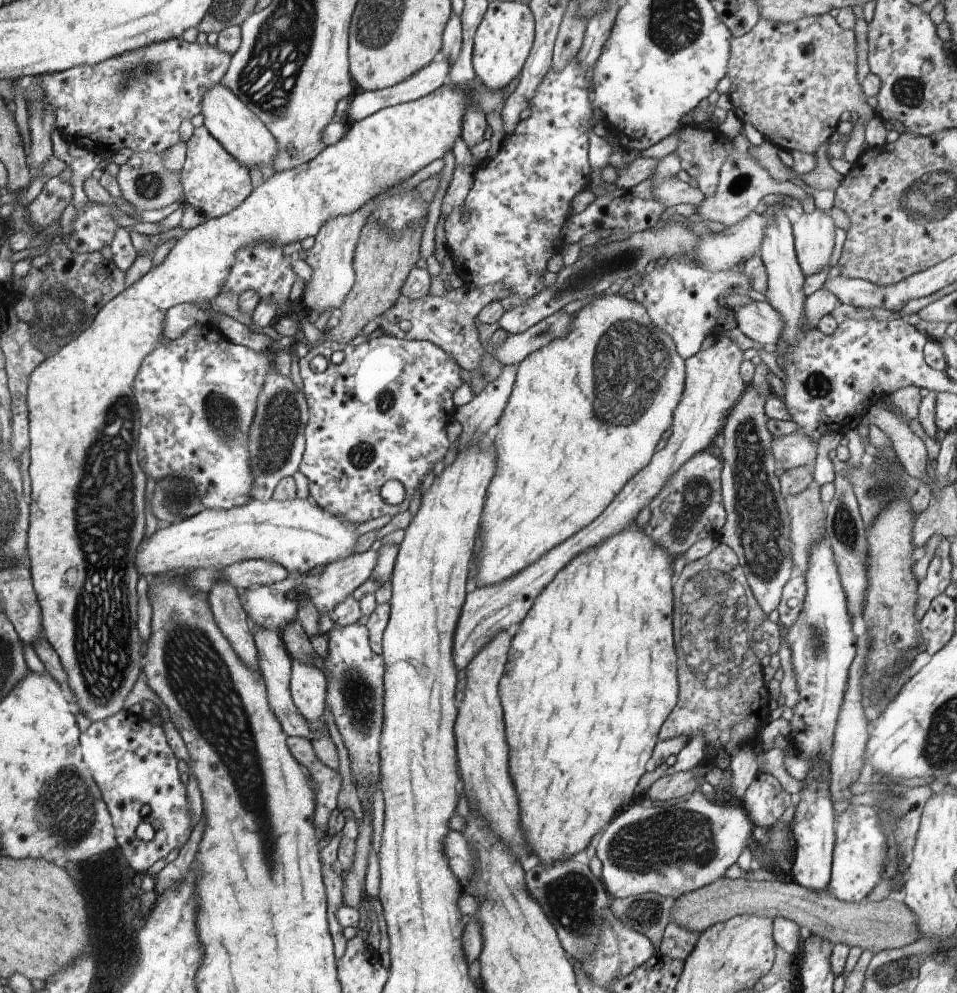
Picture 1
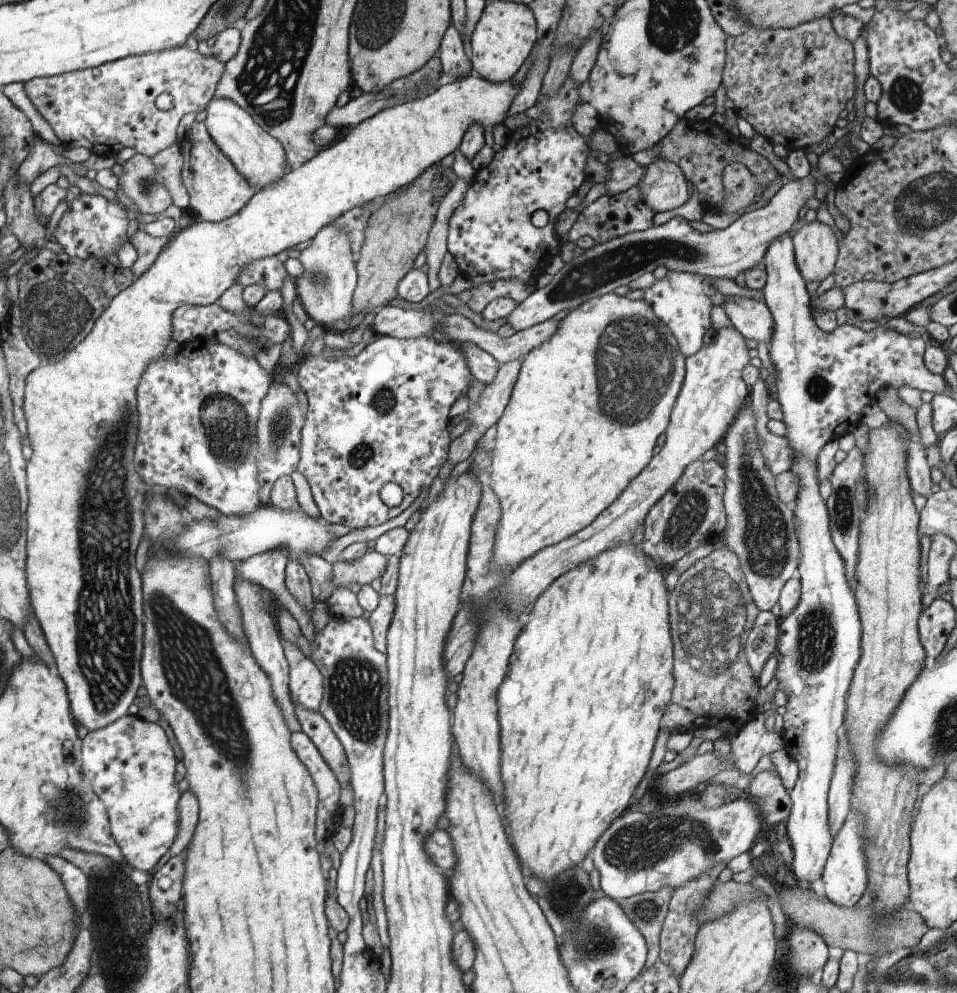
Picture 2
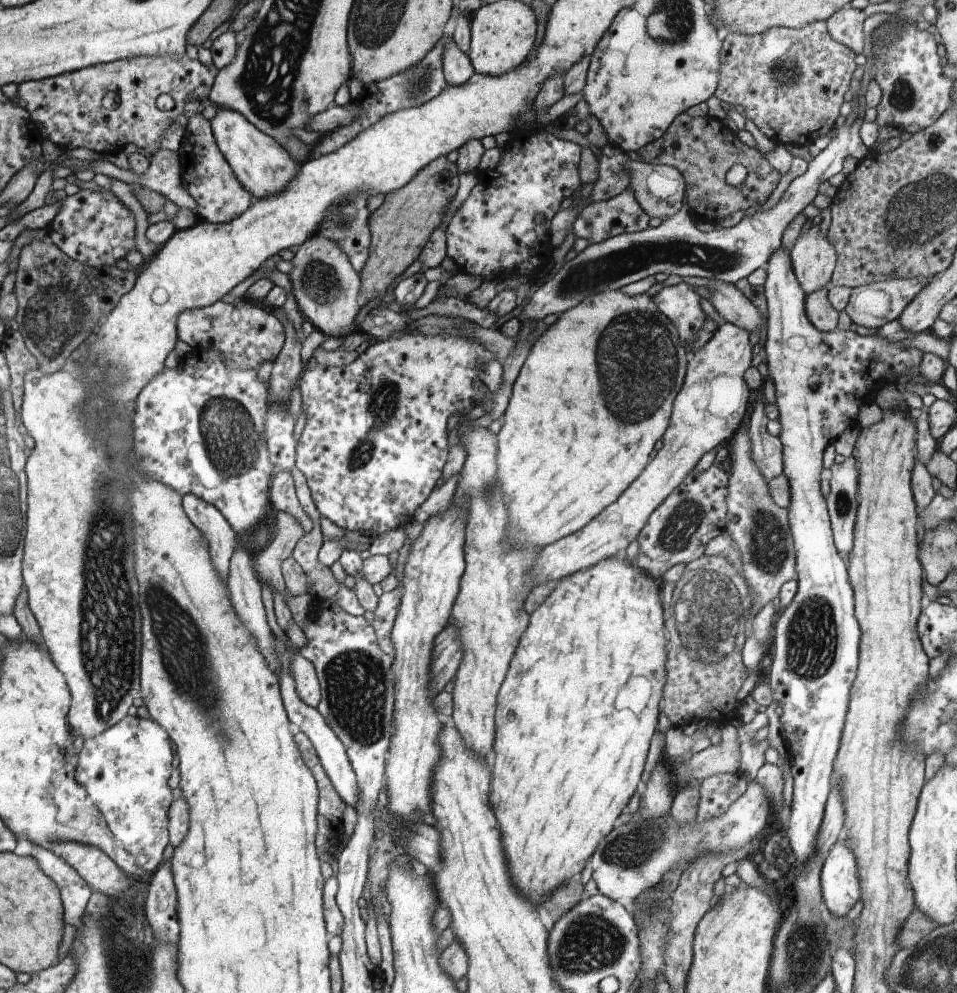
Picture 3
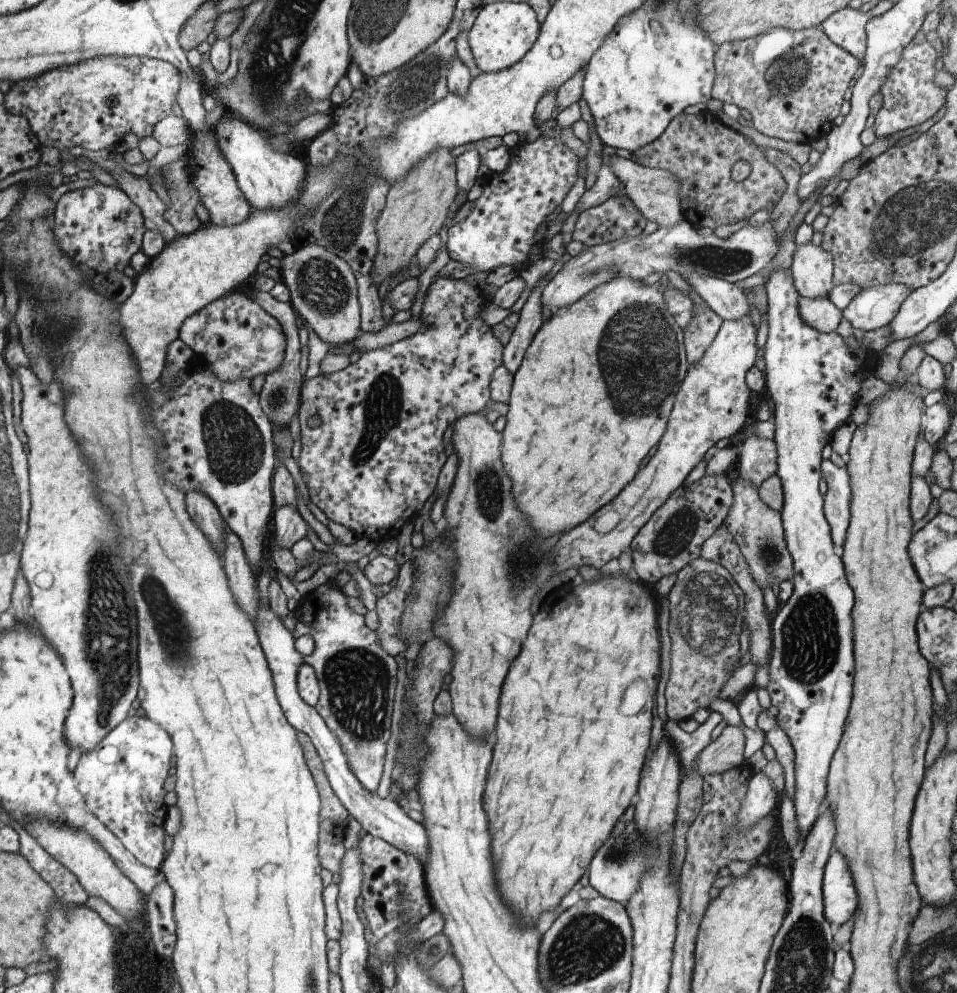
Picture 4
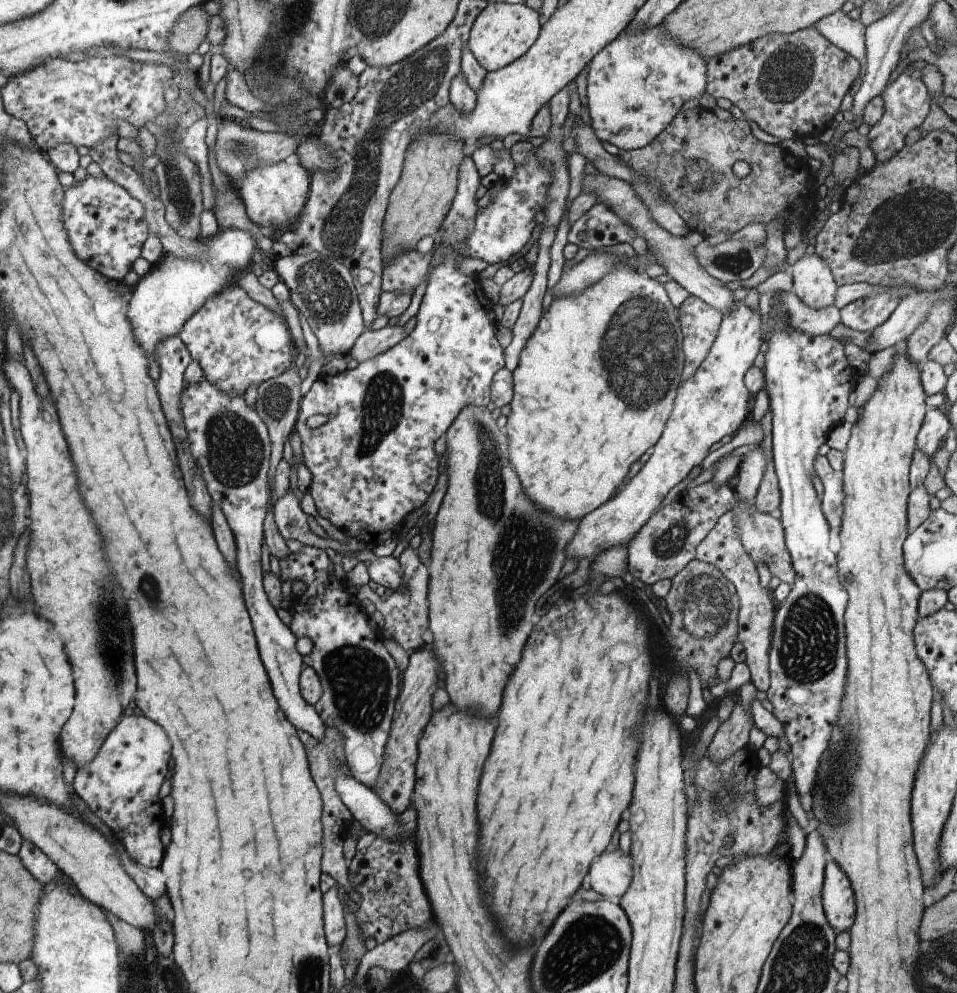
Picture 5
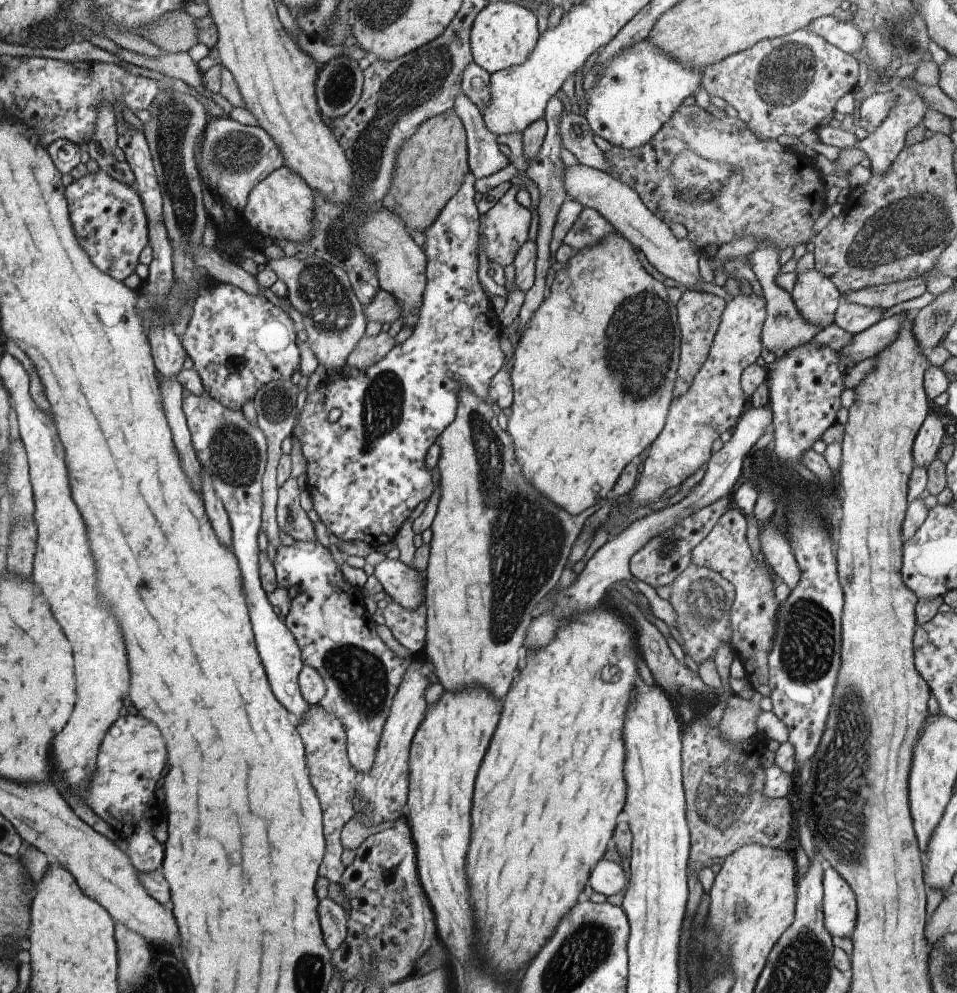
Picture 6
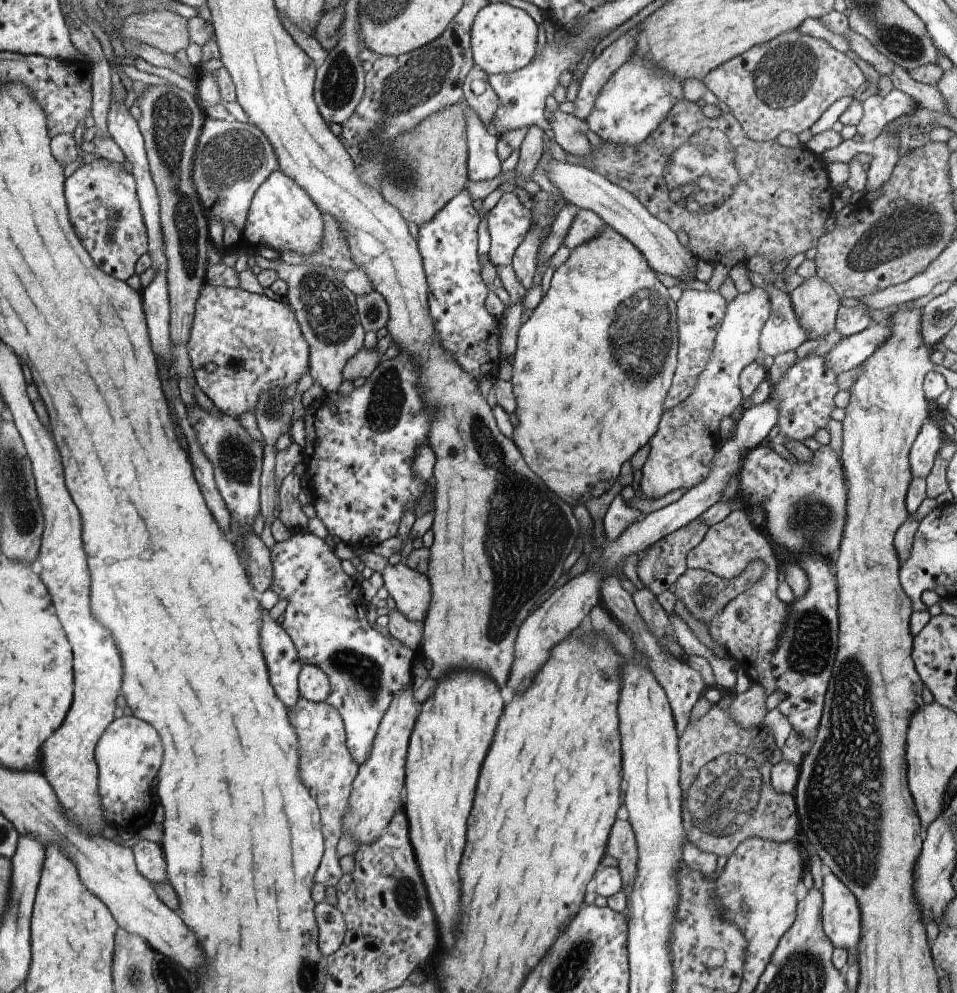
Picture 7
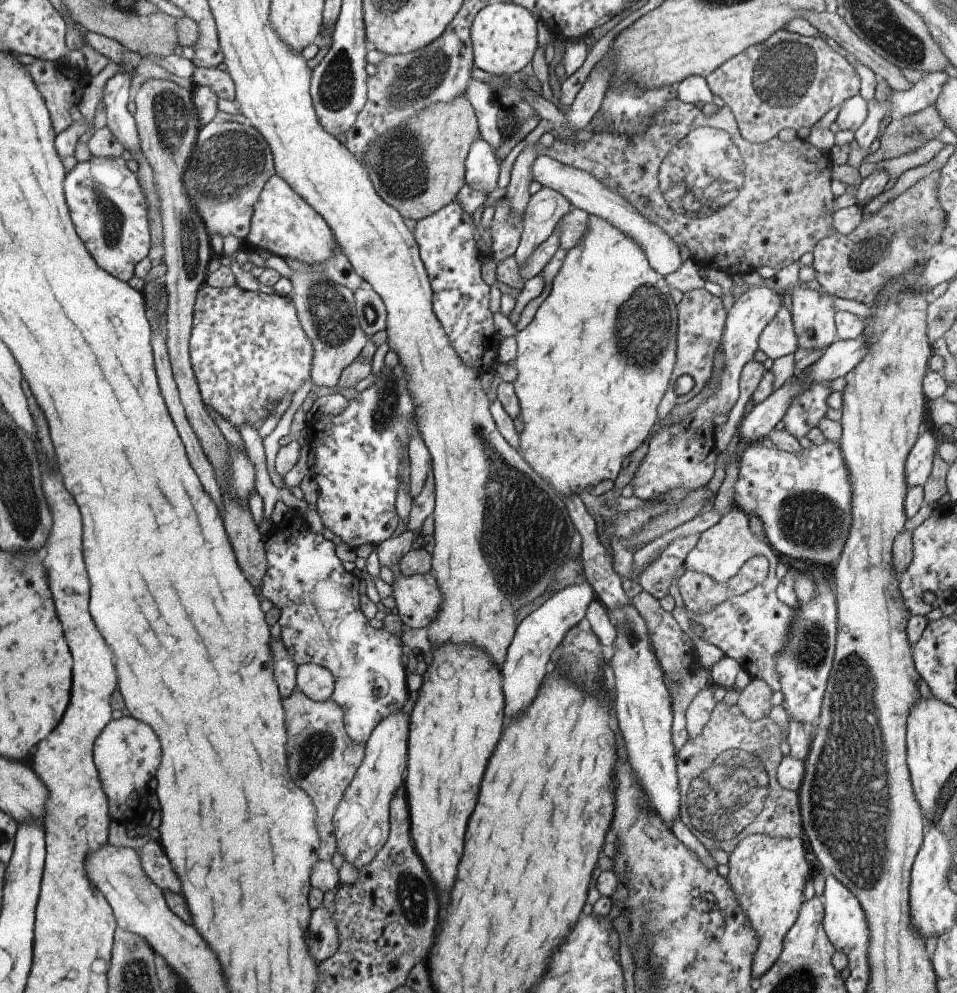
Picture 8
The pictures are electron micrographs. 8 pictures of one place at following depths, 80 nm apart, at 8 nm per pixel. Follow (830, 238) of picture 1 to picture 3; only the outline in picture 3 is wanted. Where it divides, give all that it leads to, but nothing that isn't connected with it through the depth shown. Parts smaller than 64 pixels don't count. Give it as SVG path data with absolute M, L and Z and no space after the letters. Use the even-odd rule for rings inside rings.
M812 226L789 252L793 271L807 295L830 284L837 261L834 247L818 231L819 226Z

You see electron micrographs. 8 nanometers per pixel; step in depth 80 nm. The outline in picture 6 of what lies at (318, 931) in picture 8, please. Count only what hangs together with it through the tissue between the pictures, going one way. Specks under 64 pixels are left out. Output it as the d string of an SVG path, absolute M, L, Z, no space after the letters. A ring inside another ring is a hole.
M326 897L319 907L319 918L326 944L330 950L336 950L347 937L345 910L336 901Z

